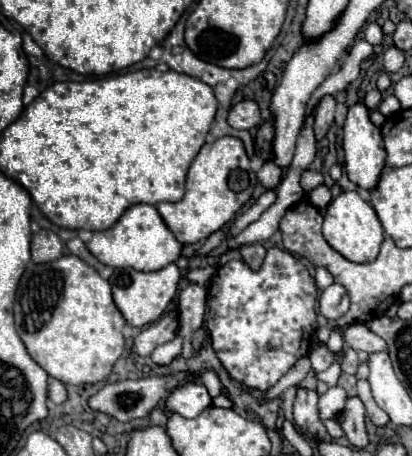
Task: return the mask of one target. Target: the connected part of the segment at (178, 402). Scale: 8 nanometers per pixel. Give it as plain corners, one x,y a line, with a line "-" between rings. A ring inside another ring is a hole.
188,384
188,386
176,388
164,402
164,408
184,418
196,418
204,408
210,406
210,402
212,398
202,384

